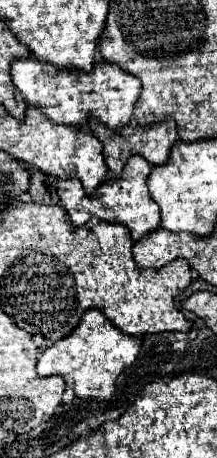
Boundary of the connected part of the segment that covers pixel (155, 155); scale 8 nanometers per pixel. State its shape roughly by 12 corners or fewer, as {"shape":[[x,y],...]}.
{"shape":[[174,121],[148,127],[126,125],[110,133],[88,127],[104,143],[104,159],[114,177],[128,157],[142,155],[162,165],[178,137]]}

